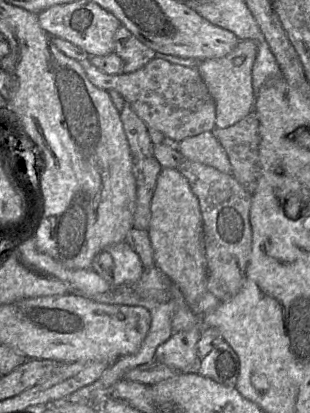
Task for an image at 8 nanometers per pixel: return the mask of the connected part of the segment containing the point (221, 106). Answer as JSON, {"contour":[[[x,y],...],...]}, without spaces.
{"contour":[[[241,40],[225,57],[208,59],[196,66],[216,107],[215,126],[227,128],[253,112],[255,93],[252,86],[252,68],[257,55],[257,44],[253,40]]]}

